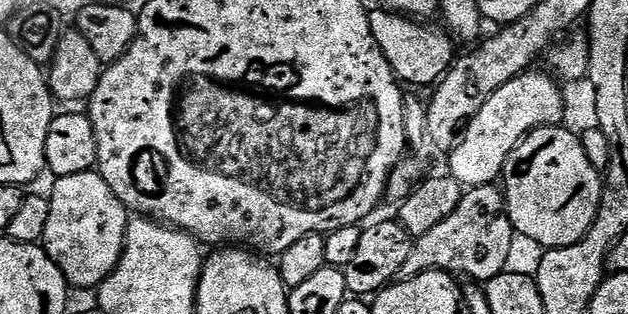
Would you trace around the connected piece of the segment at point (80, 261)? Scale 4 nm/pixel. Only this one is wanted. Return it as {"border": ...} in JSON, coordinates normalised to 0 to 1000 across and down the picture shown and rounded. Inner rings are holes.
{"border":[[[153,545],[91,567],[76,605],[80,669],[70,758],[73,809],[104,876],[107,898],[124,920],[162,904],[194,818],[201,780],[204,672],[185,634],[178,596]]]}

